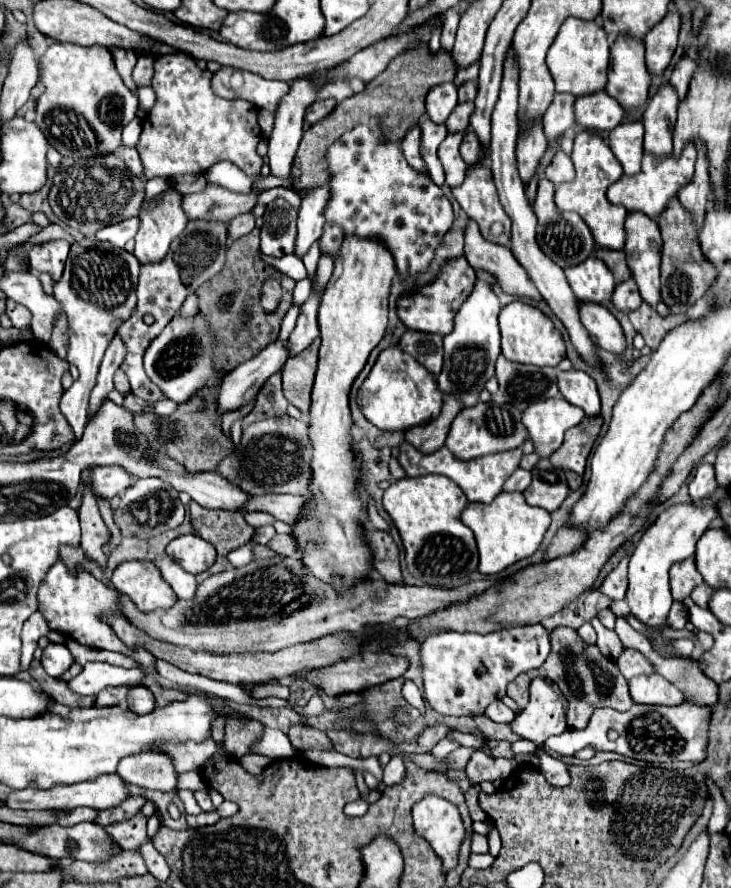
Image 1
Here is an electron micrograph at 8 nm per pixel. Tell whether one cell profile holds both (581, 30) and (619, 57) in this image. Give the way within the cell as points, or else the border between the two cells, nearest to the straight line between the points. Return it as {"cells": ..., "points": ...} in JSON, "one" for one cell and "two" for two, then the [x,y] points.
{"cells":"two","points":[[605,90],[610,62],[611,41]]}

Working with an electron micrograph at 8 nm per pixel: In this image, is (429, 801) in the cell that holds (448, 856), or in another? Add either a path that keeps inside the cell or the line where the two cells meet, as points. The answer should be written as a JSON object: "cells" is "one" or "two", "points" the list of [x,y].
{"cells":"one","points":[[441,831]]}

